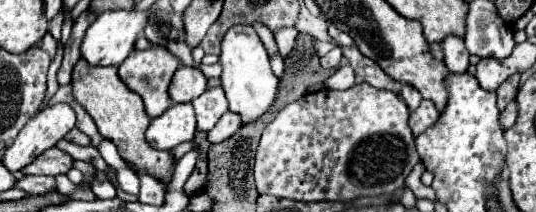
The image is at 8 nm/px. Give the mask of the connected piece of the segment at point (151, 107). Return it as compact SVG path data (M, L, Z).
M153 45L145 51L133 51L121 65L119 65L119 75L123 77L123 83L127 87L131 87L131 91L139 93L143 103L145 103L145 111L151 119L155 119L157 115L165 113L171 105L169 101L169 93L167 93L167 87L171 83L171 77L173 73L177 71L179 67L179 61L175 55L171 55L167 49L159 47L159 45Z

